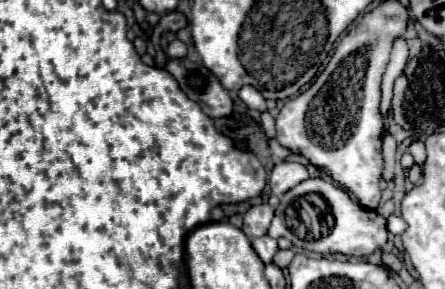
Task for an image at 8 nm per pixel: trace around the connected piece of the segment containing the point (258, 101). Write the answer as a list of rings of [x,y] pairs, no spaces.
[[[243,86],[239,90],[239,98],[253,110],[259,110],[259,112],[265,112],[267,106],[265,106],[265,98],[253,88],[253,86]]]

